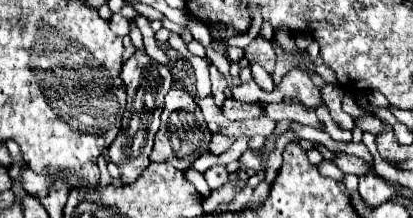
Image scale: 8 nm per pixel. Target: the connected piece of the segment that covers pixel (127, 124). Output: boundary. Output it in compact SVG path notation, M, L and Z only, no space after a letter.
M136 51L130 61L124 63L120 79L126 87L128 93L128 103L126 103L126 113L122 117L122 129L108 147L108 159L120 169L120 181L124 185L134 183L144 169L150 165L150 151L152 151L152 141L154 135L160 127L160 113L164 109L164 97L172 89L172 75L168 67L162 67L148 55Z

